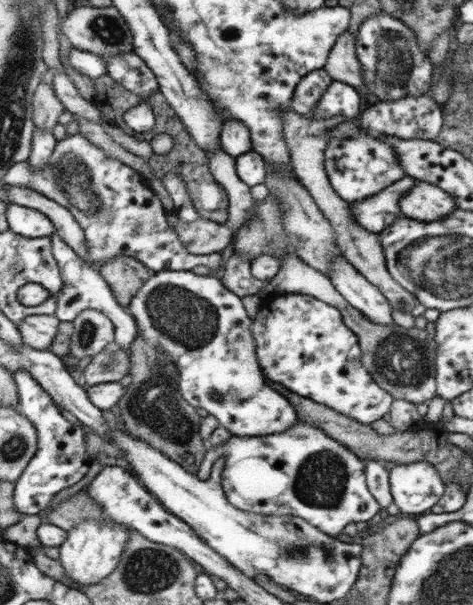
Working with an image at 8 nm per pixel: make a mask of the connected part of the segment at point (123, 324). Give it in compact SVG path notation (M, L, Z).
M56 232L50 236L52 242L52 253L57 264L60 266L61 279L63 279L63 288L57 297L57 308L54 315L65 322L72 320L85 309L95 309L108 316L114 324L114 342L121 348L129 351L132 342L138 336L138 328L135 319L127 309L119 306L115 300L113 291L98 268L91 266L83 257L80 257Z

